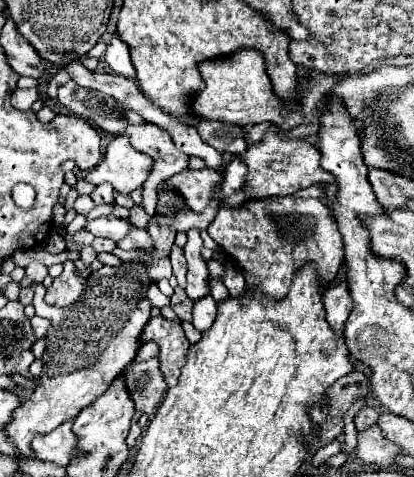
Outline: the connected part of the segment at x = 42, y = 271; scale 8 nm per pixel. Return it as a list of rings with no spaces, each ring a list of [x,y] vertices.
[[[33,261],[33,263],[29,263],[29,265],[25,267],[25,275],[27,275],[27,277],[31,277],[33,281],[41,283],[41,281],[47,277],[47,267],[45,267],[43,263]]]

